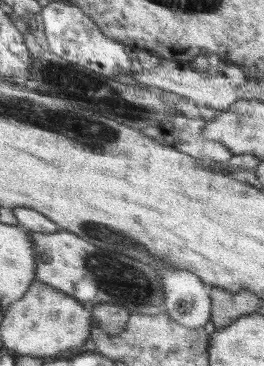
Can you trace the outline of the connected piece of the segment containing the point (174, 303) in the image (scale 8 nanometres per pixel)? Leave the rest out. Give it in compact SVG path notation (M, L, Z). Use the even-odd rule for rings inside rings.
M183 268L159 270L159 275L164 290L162 311L185 328L198 329L204 327L210 320L210 292L214 286L204 283L196 274L187 272Z

